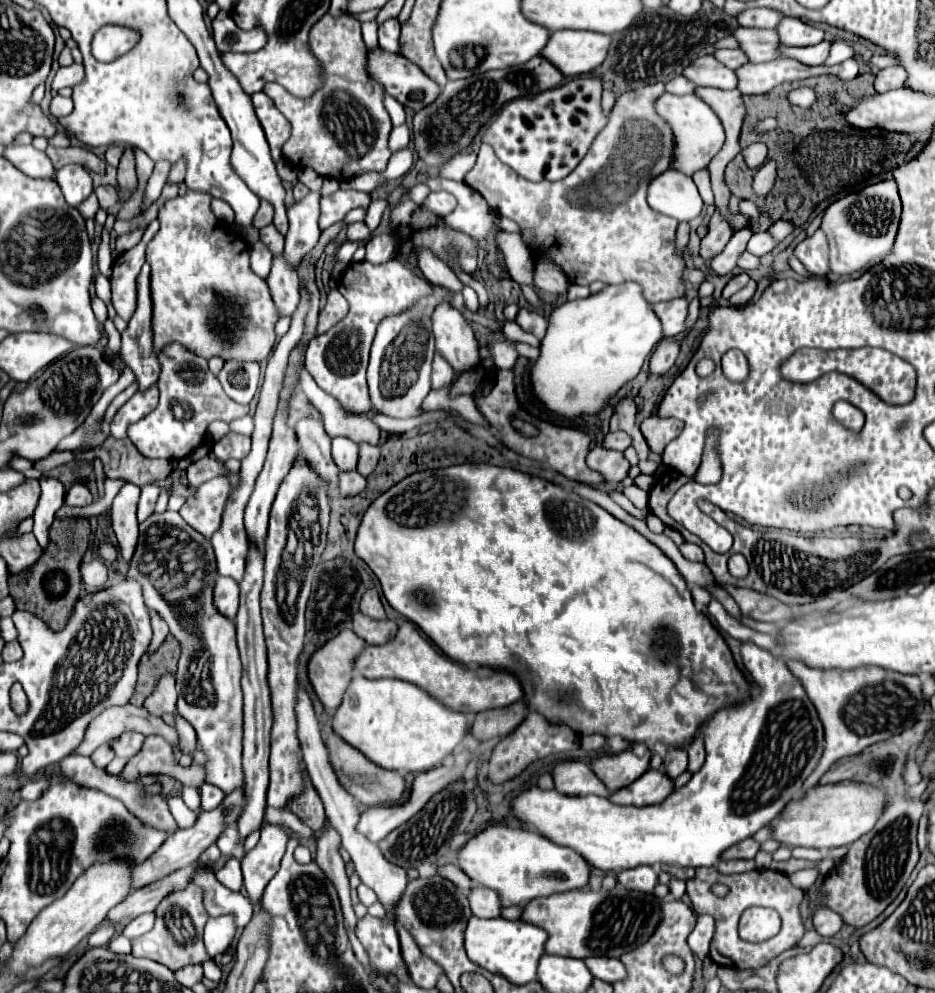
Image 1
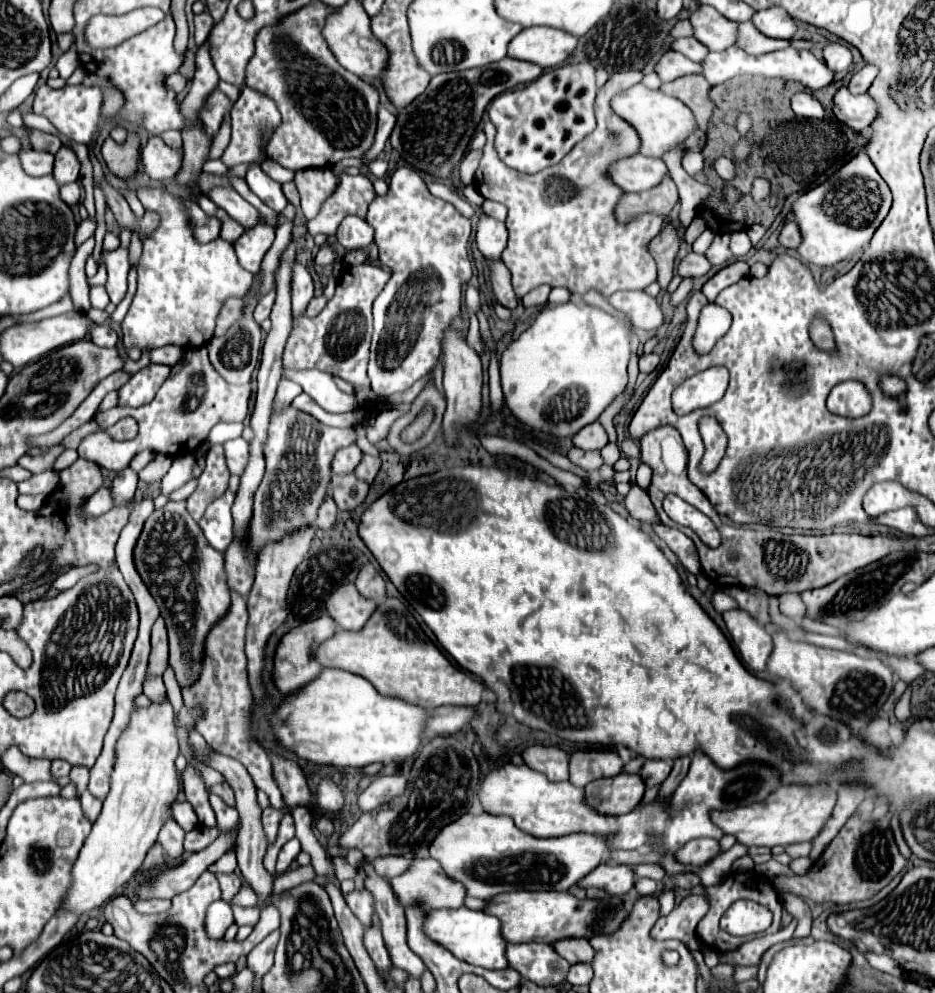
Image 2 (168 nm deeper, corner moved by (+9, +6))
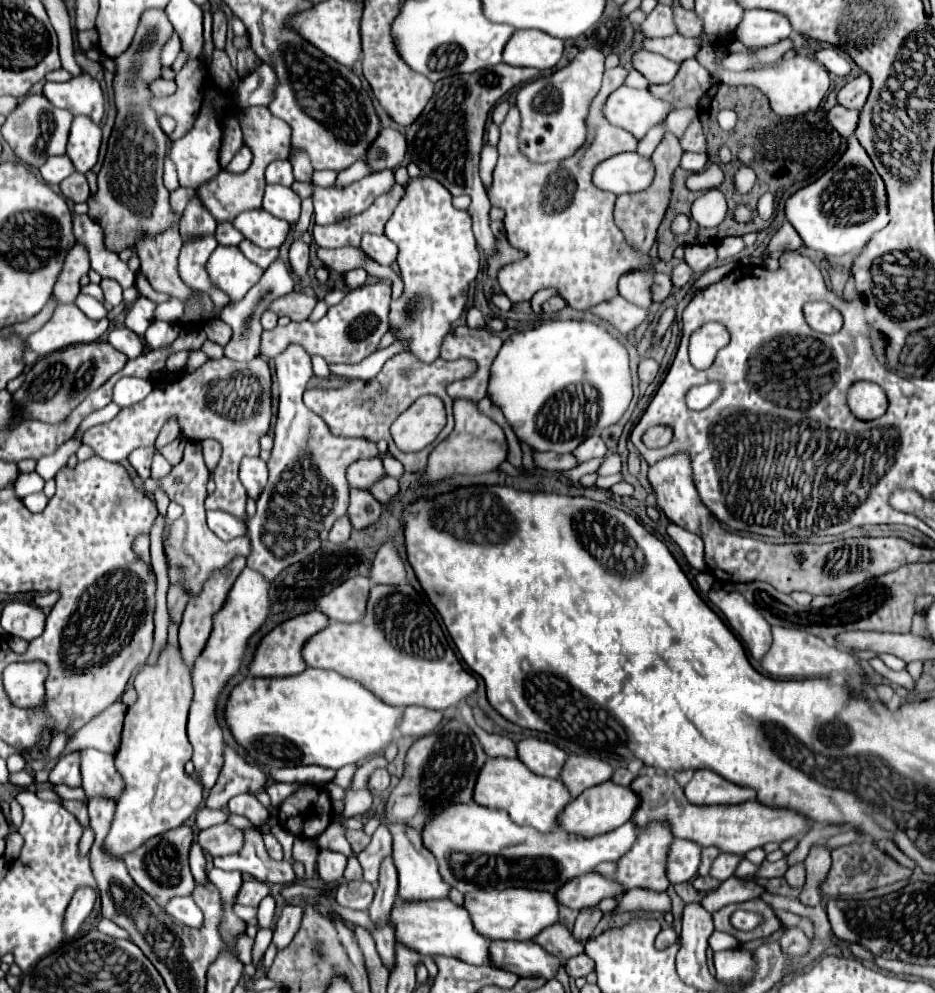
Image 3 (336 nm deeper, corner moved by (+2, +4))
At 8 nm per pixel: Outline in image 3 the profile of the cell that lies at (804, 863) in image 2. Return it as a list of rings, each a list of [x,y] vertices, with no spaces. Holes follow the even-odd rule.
[[[798,863],[798,865],[790,867],[790,869],[786,871],[784,879],[786,879],[786,881],[788,881],[788,885],[790,885],[790,887],[794,887],[794,889],[802,887],[802,885],[804,885],[804,879],[806,879],[806,873],[804,873],[804,865],[802,865],[802,863]]]

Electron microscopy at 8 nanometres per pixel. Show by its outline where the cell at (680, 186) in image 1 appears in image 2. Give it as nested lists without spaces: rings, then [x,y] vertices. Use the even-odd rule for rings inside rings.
[[[637,153],[633,157],[617,161],[613,169],[609,169],[609,175],[613,177],[613,183],[617,183],[621,189],[629,193],[641,193],[663,183],[663,179],[669,177],[669,169],[663,159]]]

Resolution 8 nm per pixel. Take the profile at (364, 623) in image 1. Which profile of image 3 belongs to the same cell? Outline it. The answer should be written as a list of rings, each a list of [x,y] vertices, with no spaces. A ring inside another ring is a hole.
[[[352,577],[332,589],[332,593],[326,593],[318,601],[318,611],[322,611],[332,621],[360,621],[366,611],[370,591],[370,579],[368,577]]]

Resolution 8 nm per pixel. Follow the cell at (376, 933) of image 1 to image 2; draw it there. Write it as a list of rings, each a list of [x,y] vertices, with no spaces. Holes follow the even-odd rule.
[[[351,891],[349,895],[345,895],[345,901],[349,905],[349,909],[355,913],[355,917],[363,923],[365,929],[369,929],[373,925],[373,897],[369,891]]]

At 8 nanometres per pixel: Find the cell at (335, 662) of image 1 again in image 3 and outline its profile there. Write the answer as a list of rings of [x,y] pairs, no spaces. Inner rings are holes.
[[[312,611],[312,613],[302,613],[300,617],[292,617],[280,625],[276,625],[270,633],[266,633],[256,651],[254,657],[248,665],[250,675],[254,677],[288,677],[288,675],[296,675],[300,671],[306,669],[306,663],[300,657],[300,649],[306,643],[306,639],[310,639],[314,633],[318,633],[320,629],[324,629],[324,625],[328,625],[328,617],[324,617],[324,613],[320,611]]]

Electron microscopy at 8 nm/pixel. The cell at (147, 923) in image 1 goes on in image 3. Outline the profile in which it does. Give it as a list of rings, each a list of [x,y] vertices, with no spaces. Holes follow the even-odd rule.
[[[174,897],[166,905],[166,913],[178,921],[182,921],[188,927],[200,927],[204,921],[204,915],[200,913],[200,907],[192,901],[192,897]]]

